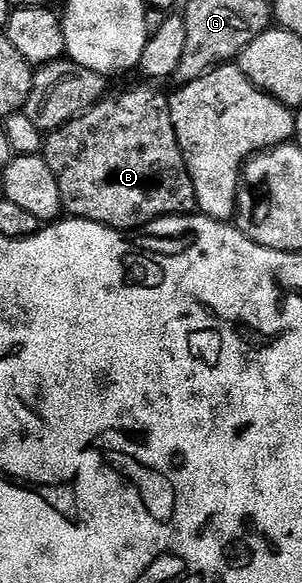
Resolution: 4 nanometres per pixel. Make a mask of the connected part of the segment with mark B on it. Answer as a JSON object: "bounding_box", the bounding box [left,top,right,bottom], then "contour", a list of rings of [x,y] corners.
{"bounding_box":[43,84,197,231],"contour":[[[141,84],[145,85],[107,95],[82,117],[67,122],[62,129],[52,130],[44,138],[43,156],[47,167],[51,167],[51,175],[55,175],[59,183],[61,208],[70,218],[99,223],[108,229],[141,231],[162,219],[189,215],[197,209],[193,180],[187,171],[179,139],[175,139],[169,97],[152,89],[157,88],[152,84]]]}

